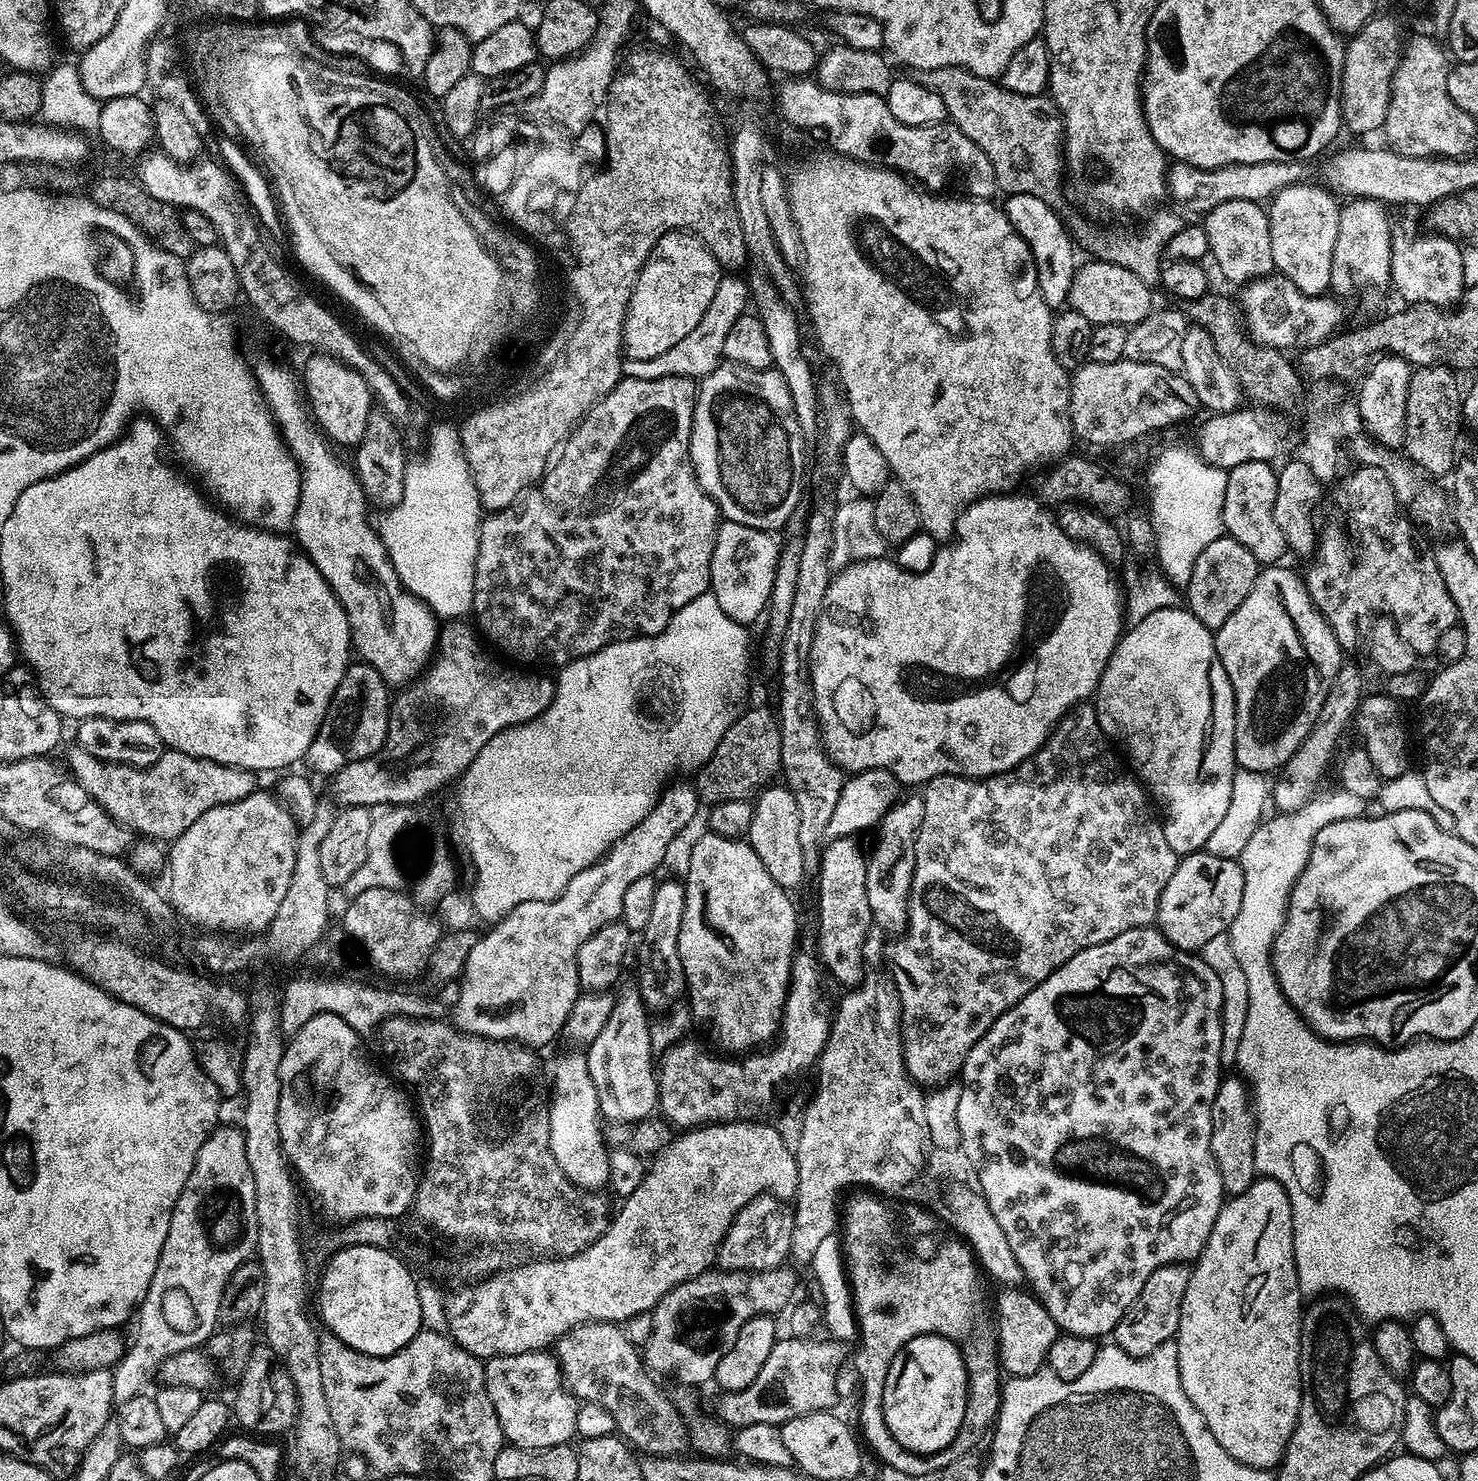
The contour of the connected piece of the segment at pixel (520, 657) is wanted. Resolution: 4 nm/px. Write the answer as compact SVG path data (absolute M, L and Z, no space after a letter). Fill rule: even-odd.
M667 376L653 380L621 378L572 429L572 435L564 441L554 463L539 481L531 485L519 500L506 506L501 512L493 512L483 517L474 570L471 615L476 616L474 624L482 636L484 631L483 639L489 645L492 643L494 647L501 648L509 656L507 657L509 661L517 660L512 662L520 666L536 666L532 664L563 666L571 660L594 654L608 644L613 644L615 640L634 640L638 636L653 636L666 627L674 613L682 610L682 606L694 602L694 598L709 591L716 530L722 523L722 517L720 509L702 490L690 458L690 434L697 387L697 381L691 376Z

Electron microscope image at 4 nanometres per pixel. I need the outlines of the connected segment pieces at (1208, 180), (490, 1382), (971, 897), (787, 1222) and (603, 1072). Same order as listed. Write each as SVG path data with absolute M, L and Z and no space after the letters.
M1291 160L1290 162L1258 162L1257 164L1227 164L1221 168L1199 168L1179 162L1168 169L1167 195L1173 196L1180 204L1185 204L1192 212L1203 214L1222 206L1222 202L1261 202L1271 201L1276 193L1291 184L1299 184L1308 172L1307 163Z
M551 1351L490 1356L483 1361L484 1385L498 1414L508 1444L519 1448L545 1448L567 1444L576 1436L580 1404L564 1387L560 1364Z
M1085 702L1076 705L1074 712L1075 714L1065 716L1064 719L1053 728L1050 735L1048 735L1047 744L1045 744L1031 760L1023 760L1018 767L1012 768L1008 772L983 778L939 776L938 778L929 780L927 784L923 785L924 817L922 818L922 826L916 832L916 865L912 870L912 885L908 891L908 927L904 929L902 934L897 935L895 939L893 939L896 941L893 942L892 940L891 943L887 945L887 948L884 949L886 968L891 975L892 983L896 985L896 997L900 1000L900 1031L904 1037L904 1061L906 1062L906 1070L908 1071L909 1078L915 1082L915 1084L920 1085L921 1089L933 1090L943 1084L949 1083L949 1081L955 1077L952 1075L954 1075L955 1072L957 1075L957 1073L963 1069L964 1059L968 1057L973 1046L986 1035L988 1027L990 1027L1002 1013L1009 1012L1023 996L1030 994L1030 990L1034 990L1046 978L1050 978L1052 972L1057 972L1057 970L1070 958L1074 958L1076 952L1086 950L1090 946L1098 946L1110 938L1118 938L1118 934L1126 934L1126 930L1149 927L1156 919L1156 907L1162 898L1162 890L1166 890L1166 882L1170 882L1170 874L1174 874L1174 870L1176 869L1177 854L1174 850L1170 850L1170 842L1166 842L1166 838L1164 837L1164 824L1161 823L1161 821L1156 821L1155 818L1152 817L1151 810L1148 809L1149 797L1146 795L1145 789L1138 783L1137 777L1133 775L1127 767L1124 769L1123 766L1120 765L1119 758L1112 753L1111 746L1113 747L1113 745L1110 743L1109 737L1105 736L1103 730L1100 728L1095 707L1093 707L1091 703Z
M771 1194L754 1198L734 1218L716 1251L715 1263L725 1272L768 1272L781 1267L792 1249L792 1212Z
M635 983L628 984L620 993L615 993L610 1018L606 1018L602 1034L587 1045L590 1078L594 1080L594 1090L598 1090L600 1114L605 1121L631 1126L649 1119L657 1111L654 1056L652 1060L654 1028L648 1025L648 1016L650 1009L644 1005L639 987Z

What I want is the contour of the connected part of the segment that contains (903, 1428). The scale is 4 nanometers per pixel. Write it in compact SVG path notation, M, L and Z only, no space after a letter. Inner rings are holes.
M928 1335L906 1342L888 1366L884 1388L886 1426L906 1451L932 1455L954 1442L967 1402L967 1370L954 1341Z

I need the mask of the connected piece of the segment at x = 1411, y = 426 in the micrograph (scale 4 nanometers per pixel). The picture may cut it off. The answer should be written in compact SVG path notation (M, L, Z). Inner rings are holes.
M1443 363L1425 364L1417 367L1410 378L1410 386L1406 394L1406 434L1403 451L1407 459L1416 465L1421 473L1429 472L1432 476L1444 476L1453 471L1458 459L1456 439L1462 429L1462 384L1456 381L1457 373Z

